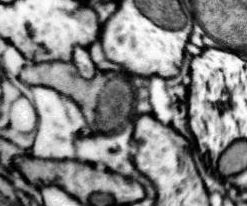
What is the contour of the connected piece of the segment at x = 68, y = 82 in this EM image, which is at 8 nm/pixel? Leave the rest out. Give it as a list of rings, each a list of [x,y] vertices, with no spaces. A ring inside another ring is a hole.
[[[51,61],[51,63],[33,63],[25,65],[19,73],[19,79],[27,85],[43,85],[51,87],[69,99],[73,99],[79,105],[87,123],[91,129],[97,129],[95,125],[97,99],[99,91],[107,83],[105,73],[97,73],[95,79],[87,81],[77,73],[77,67],[73,63],[63,61]]]

